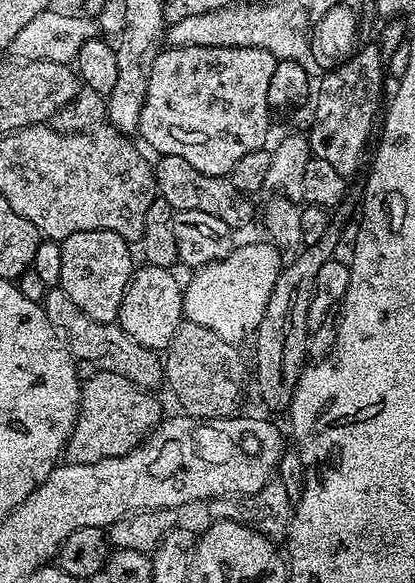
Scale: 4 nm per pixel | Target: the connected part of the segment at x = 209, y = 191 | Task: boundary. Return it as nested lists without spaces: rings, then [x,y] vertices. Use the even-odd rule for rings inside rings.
[[[158,155],[155,160],[153,176],[157,179],[157,190],[160,199],[172,206],[174,213],[199,210],[221,218],[232,230],[238,230],[253,220],[253,204],[246,193],[240,192],[228,176],[212,176],[203,174],[191,166],[191,162],[183,162],[178,156]]]

